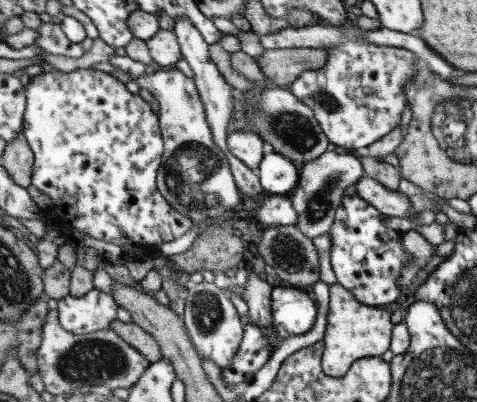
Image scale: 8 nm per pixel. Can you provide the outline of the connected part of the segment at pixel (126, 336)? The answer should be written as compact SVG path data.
M117 318L109 322L108 328L113 329L125 343L131 345L136 351L139 351L141 355L145 355L149 364L161 359L157 342L136 324L122 322L120 318Z

